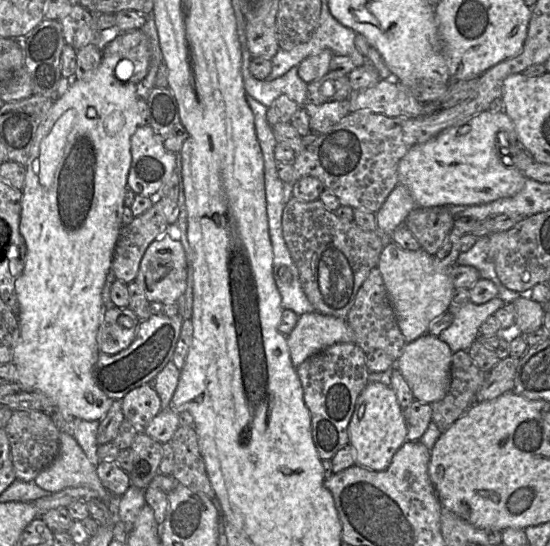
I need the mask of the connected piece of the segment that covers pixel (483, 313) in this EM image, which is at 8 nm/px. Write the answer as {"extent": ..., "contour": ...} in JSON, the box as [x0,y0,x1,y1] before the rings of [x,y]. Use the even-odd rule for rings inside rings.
{"extent":[437,297,504,353],"contour":[[[495,297],[483,304],[468,301],[465,304],[451,302],[447,312],[453,316],[451,325],[437,337],[445,342],[453,353],[466,350],[480,335],[480,327],[484,321],[504,306],[504,301]]]}

